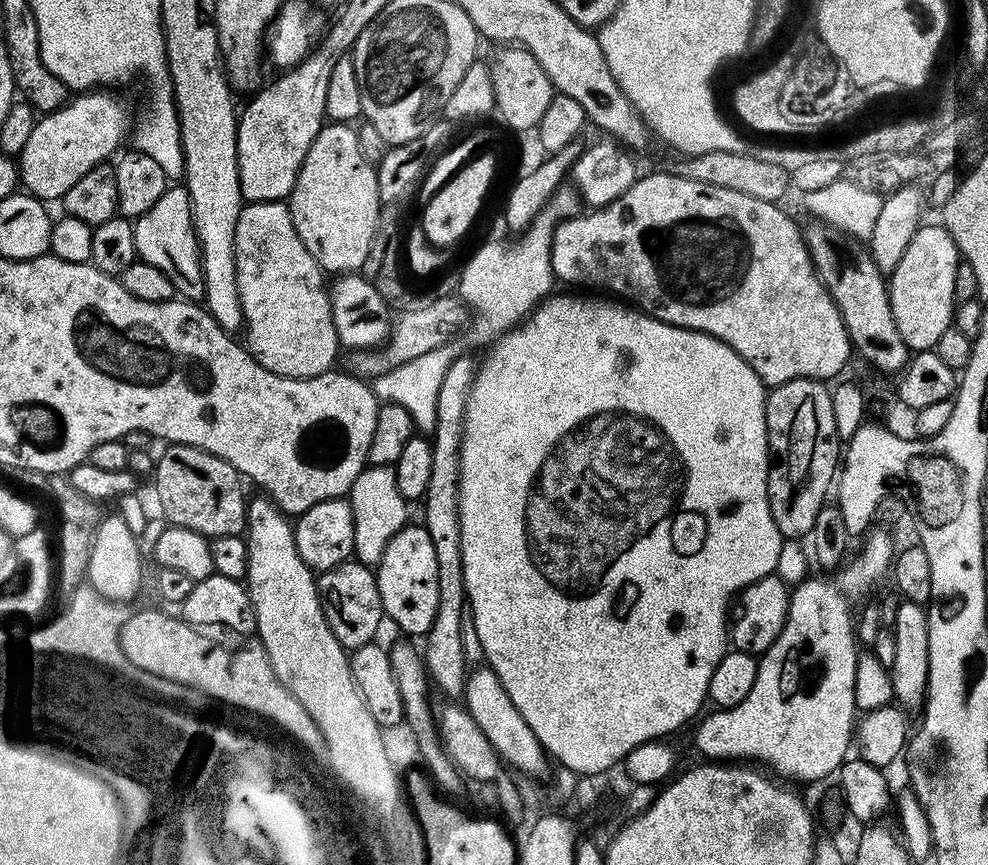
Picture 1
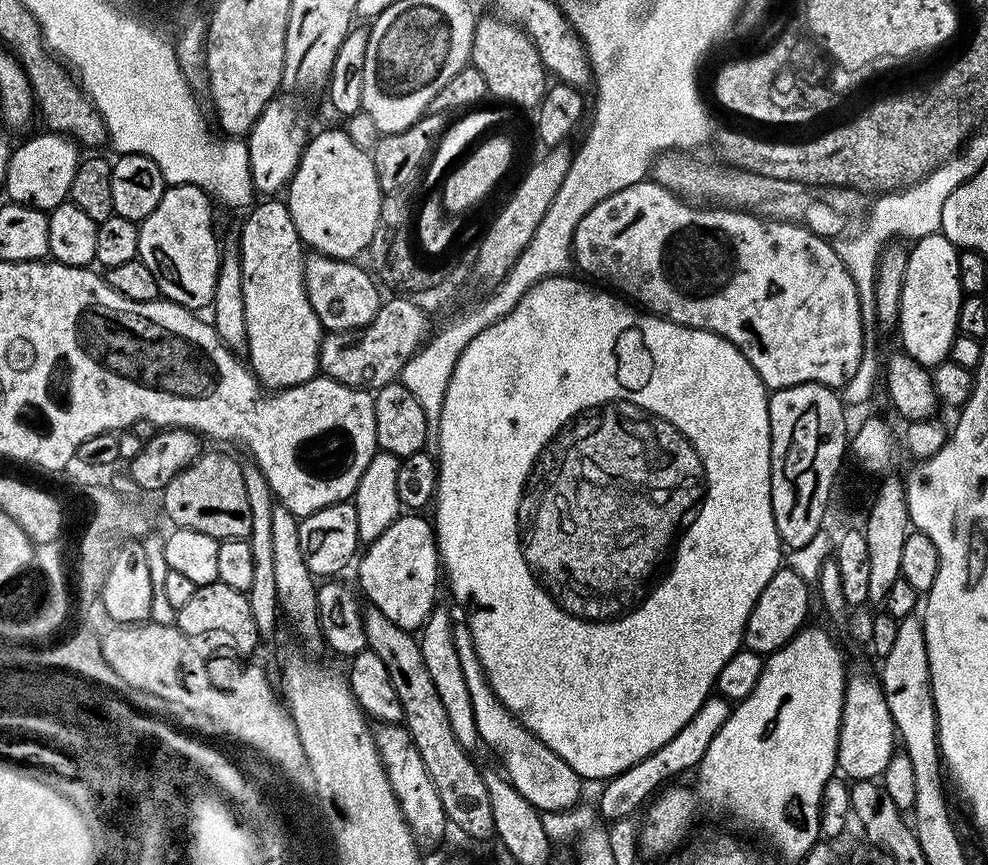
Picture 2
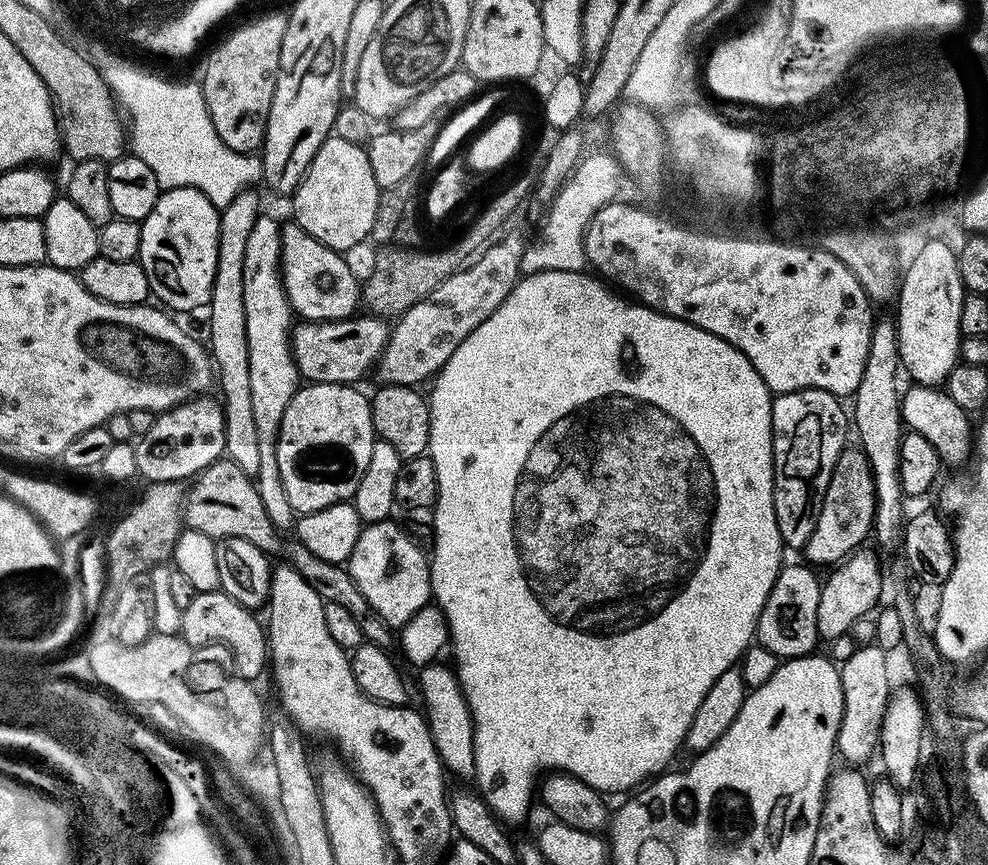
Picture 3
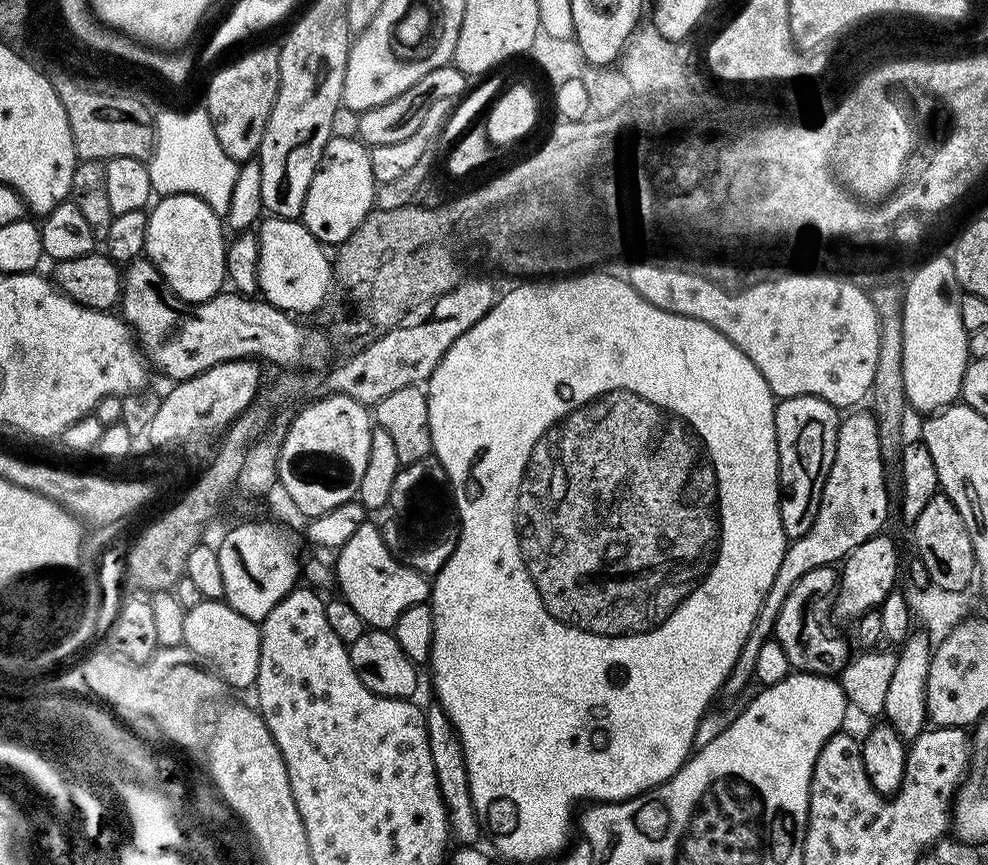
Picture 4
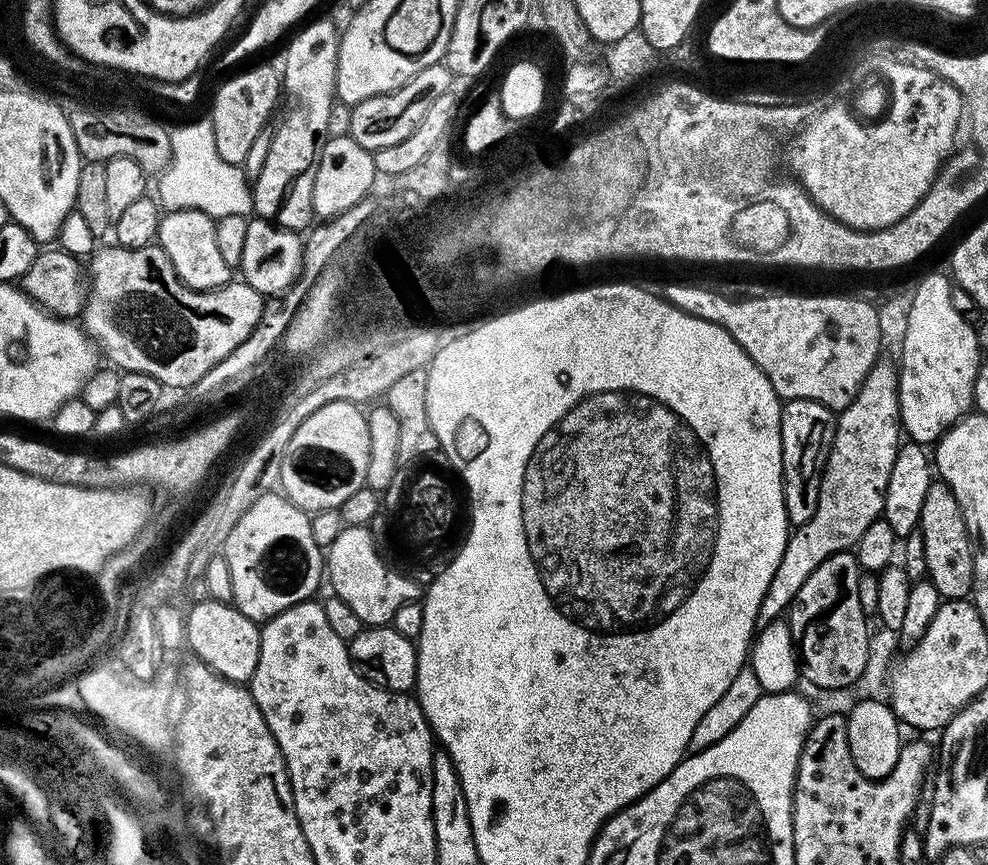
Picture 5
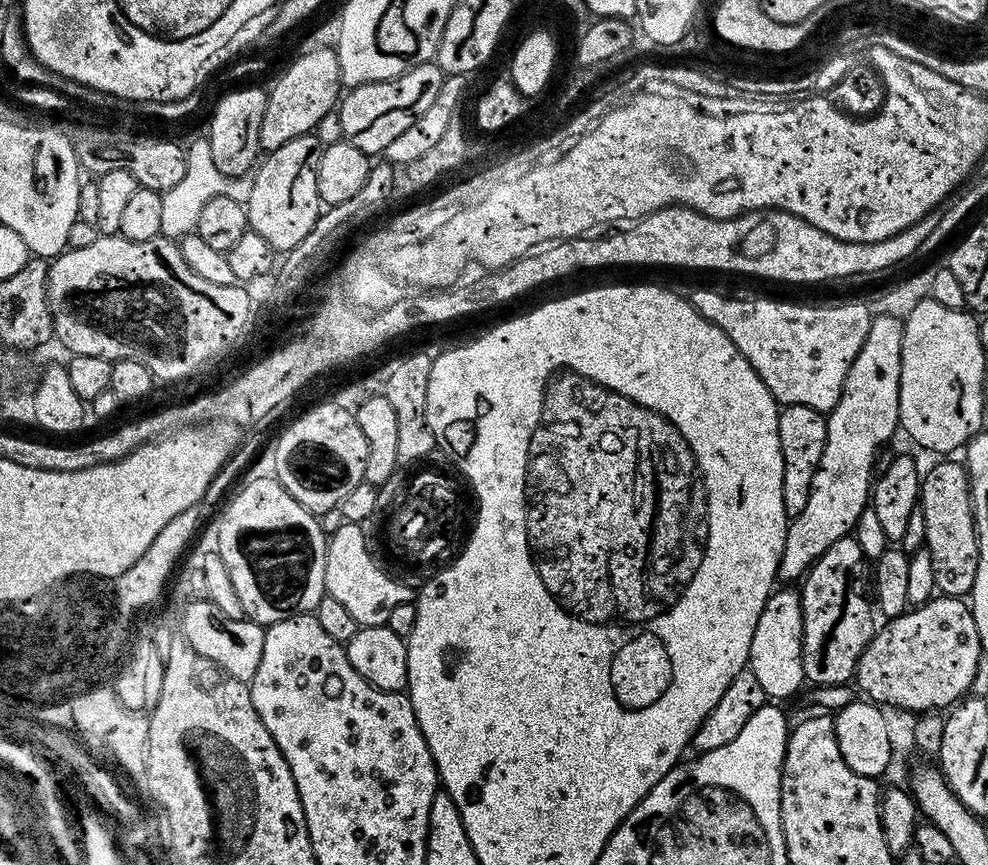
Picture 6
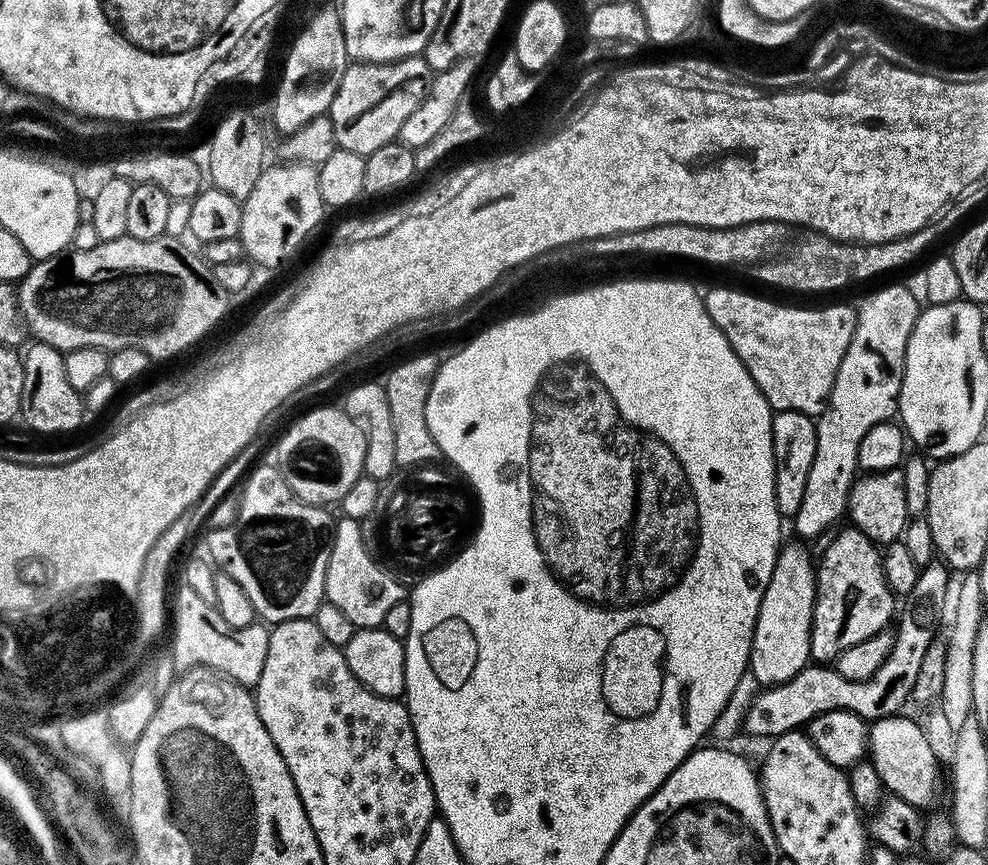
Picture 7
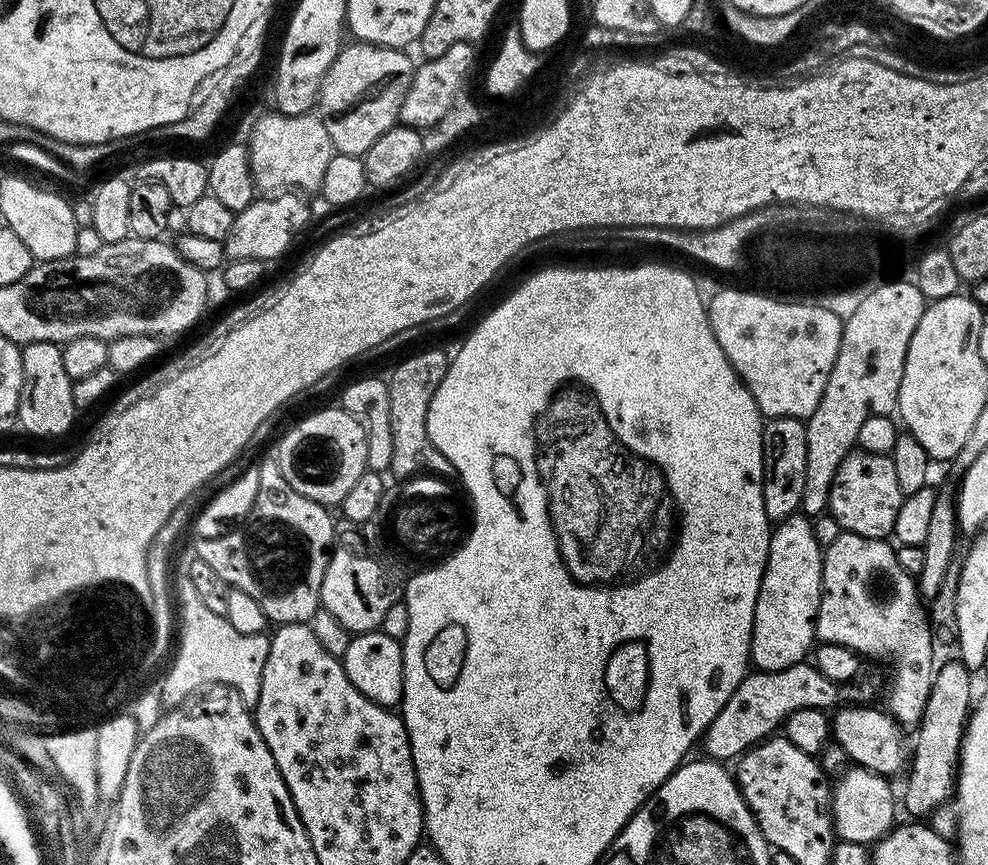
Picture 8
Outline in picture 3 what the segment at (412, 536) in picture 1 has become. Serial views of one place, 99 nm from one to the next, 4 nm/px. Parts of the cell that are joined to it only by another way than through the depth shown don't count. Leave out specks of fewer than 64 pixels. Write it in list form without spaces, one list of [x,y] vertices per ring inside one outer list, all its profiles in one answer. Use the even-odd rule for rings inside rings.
[[[389,518],[364,524],[346,567],[366,602],[370,602],[372,611],[378,613],[389,628],[399,630],[433,599],[432,570],[429,553],[425,549],[423,552],[419,542],[394,521]]]

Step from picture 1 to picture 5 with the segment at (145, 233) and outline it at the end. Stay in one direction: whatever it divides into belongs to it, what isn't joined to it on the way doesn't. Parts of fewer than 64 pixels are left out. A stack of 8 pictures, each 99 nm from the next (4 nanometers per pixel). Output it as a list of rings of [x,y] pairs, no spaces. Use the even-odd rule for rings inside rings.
[[[198,210],[165,211],[160,218],[156,240],[166,258],[170,258],[178,278],[186,286],[197,288],[199,292],[209,292],[211,288],[221,288],[223,284],[229,283],[230,270],[218,251],[216,220],[213,217]]]

